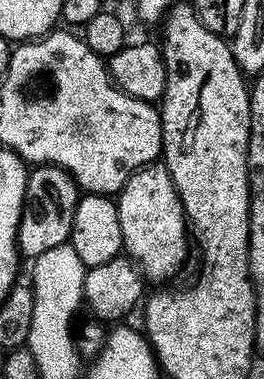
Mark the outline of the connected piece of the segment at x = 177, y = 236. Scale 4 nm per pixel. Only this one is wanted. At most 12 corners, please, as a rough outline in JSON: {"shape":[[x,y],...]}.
{"shape":[[166,168],[132,173],[117,195],[126,256],[170,282],[189,222]]}

